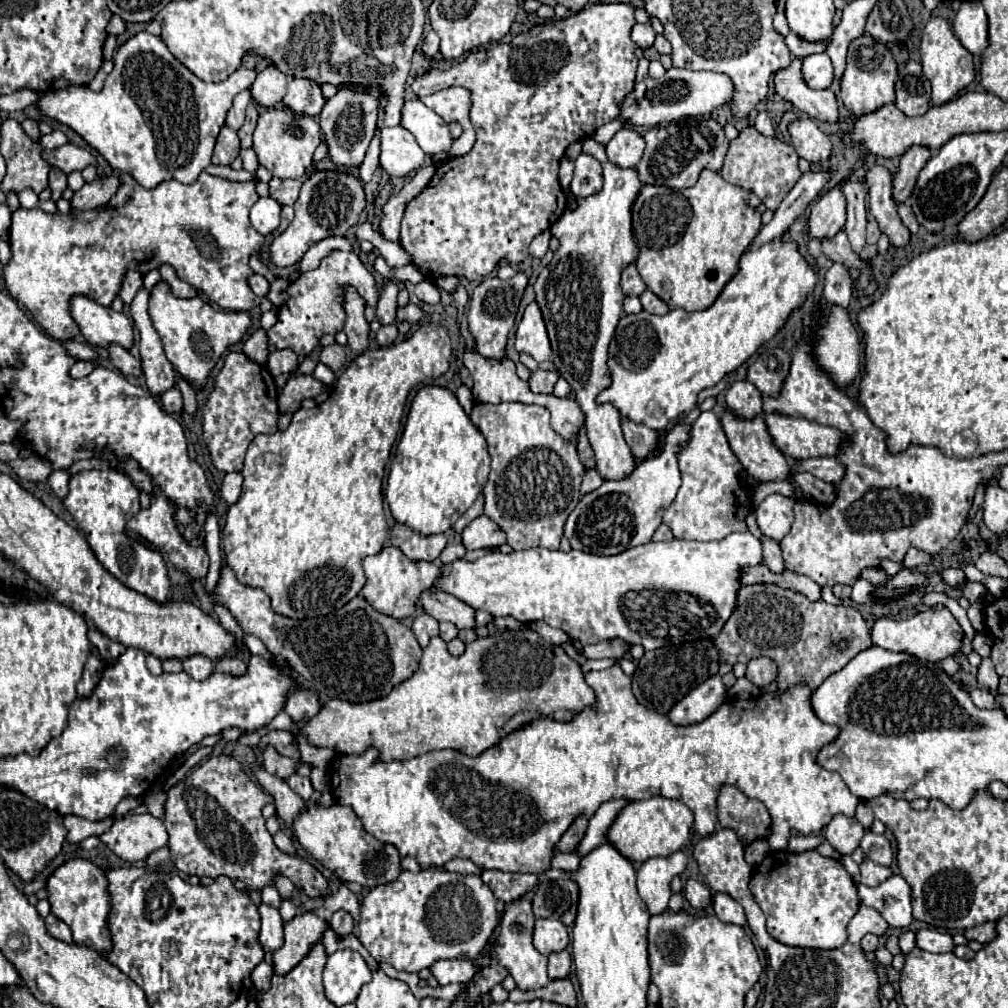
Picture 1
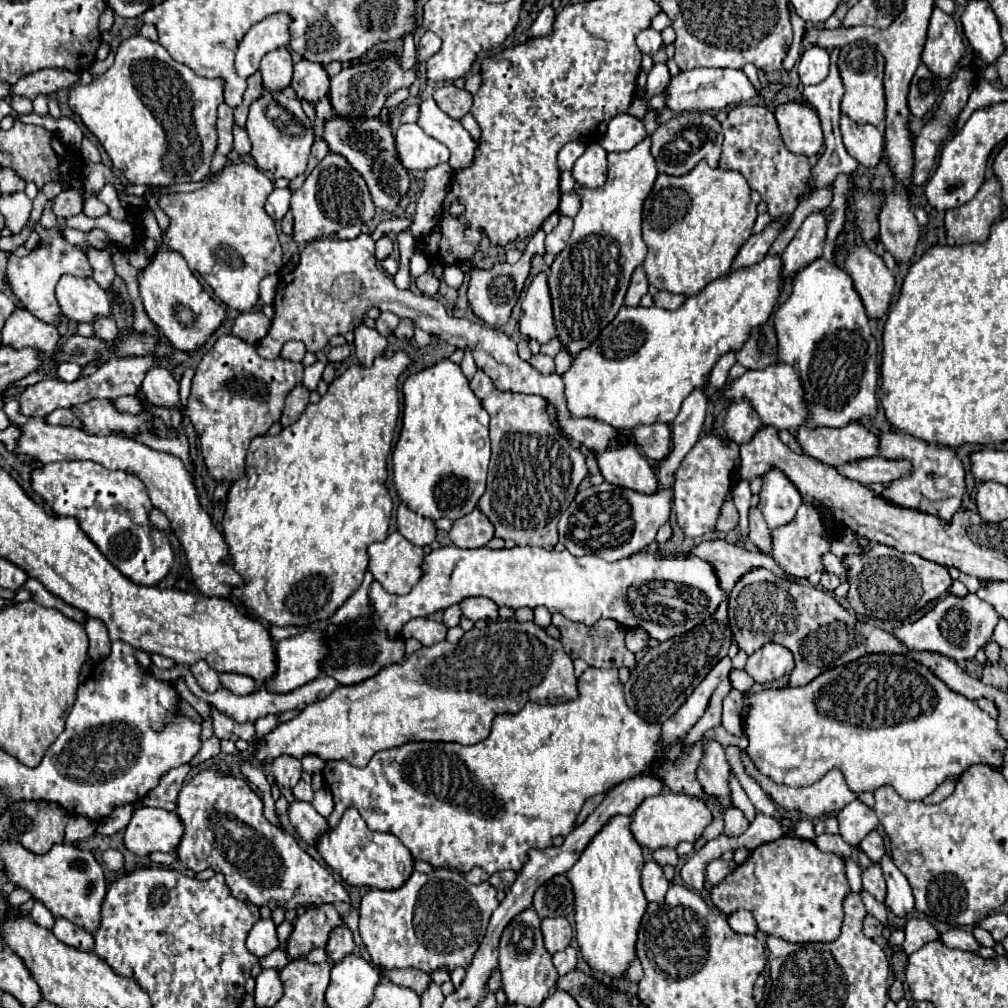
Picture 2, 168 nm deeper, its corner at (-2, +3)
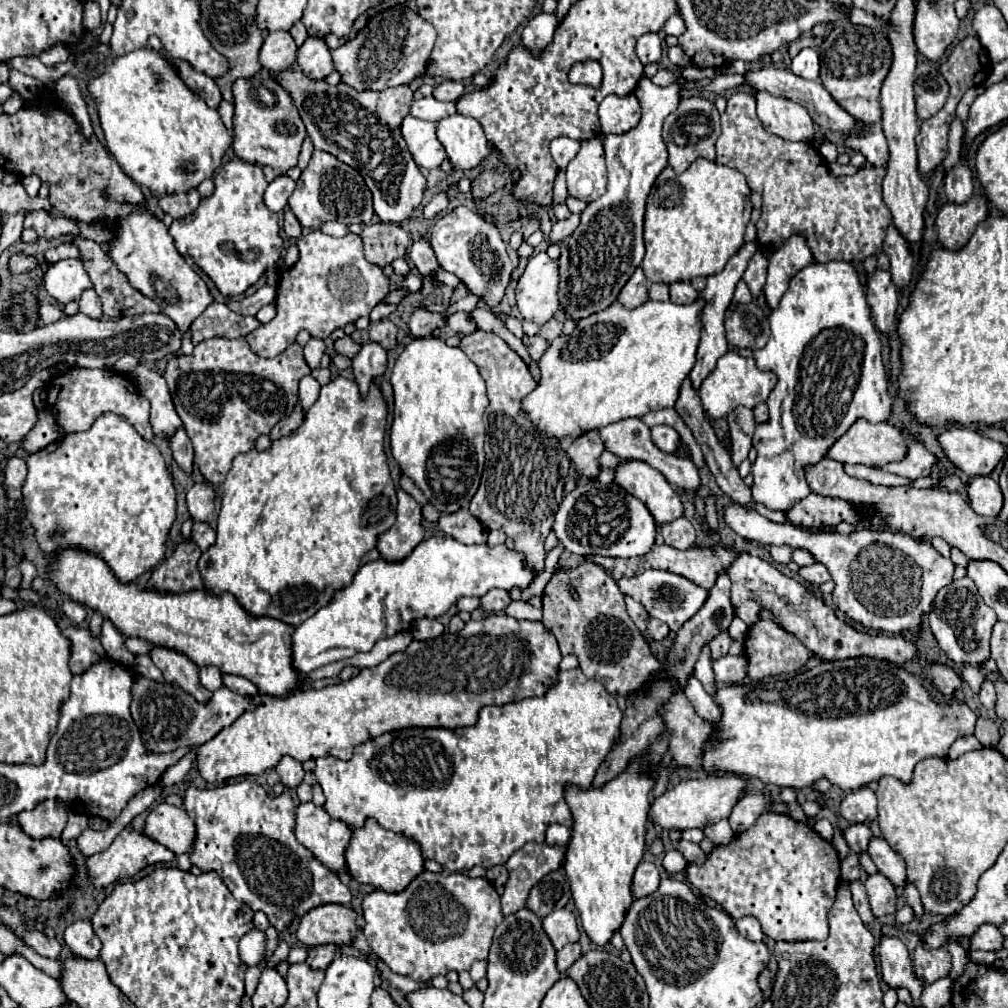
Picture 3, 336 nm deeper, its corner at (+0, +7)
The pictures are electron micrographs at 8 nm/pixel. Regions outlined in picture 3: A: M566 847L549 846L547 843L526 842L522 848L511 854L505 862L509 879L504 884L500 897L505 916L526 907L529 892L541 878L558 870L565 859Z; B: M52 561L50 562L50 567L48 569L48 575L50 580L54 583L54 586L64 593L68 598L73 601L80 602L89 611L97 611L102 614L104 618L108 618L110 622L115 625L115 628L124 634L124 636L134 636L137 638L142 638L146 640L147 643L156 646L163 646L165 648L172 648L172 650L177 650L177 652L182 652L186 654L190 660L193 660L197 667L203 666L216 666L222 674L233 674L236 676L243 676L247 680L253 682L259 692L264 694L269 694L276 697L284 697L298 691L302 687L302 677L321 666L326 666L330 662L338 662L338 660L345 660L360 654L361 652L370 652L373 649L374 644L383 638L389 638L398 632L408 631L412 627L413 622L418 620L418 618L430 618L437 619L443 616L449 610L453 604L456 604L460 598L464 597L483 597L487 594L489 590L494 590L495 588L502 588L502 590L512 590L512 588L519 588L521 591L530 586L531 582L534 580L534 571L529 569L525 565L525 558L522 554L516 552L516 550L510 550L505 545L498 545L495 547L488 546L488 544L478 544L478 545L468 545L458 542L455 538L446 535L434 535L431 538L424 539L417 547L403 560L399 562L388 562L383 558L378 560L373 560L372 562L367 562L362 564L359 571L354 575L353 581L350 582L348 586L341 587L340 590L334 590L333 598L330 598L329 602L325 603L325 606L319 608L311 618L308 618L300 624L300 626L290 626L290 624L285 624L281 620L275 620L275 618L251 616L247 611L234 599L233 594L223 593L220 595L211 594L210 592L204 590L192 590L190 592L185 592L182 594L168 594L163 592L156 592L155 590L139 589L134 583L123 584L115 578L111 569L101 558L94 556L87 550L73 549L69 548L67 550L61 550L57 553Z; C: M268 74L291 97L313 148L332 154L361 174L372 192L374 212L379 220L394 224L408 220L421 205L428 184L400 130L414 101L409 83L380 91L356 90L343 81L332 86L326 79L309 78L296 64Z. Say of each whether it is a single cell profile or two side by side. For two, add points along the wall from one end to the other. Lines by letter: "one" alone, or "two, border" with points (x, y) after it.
A: one
B: two, border (295, 627), (291, 635), (293, 649), (292, 664), (302, 676)
C: one

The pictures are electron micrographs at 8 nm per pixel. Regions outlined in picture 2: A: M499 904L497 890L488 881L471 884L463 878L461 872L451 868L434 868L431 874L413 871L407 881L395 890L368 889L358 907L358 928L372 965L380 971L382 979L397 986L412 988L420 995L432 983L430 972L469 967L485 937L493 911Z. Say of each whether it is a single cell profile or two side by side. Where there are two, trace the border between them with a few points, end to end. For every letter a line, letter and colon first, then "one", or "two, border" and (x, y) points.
A: two, border (377, 968), (379, 966), (388, 968), (414, 967), (428, 973)

